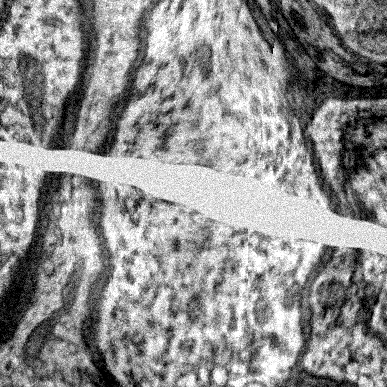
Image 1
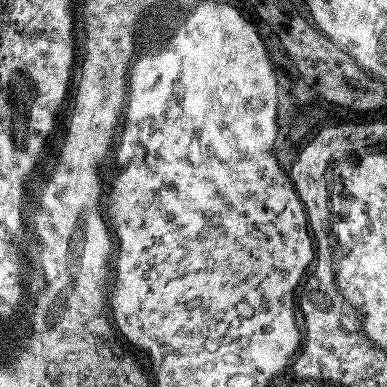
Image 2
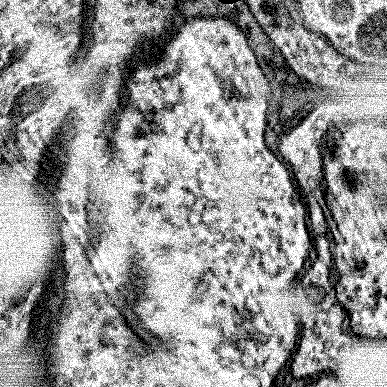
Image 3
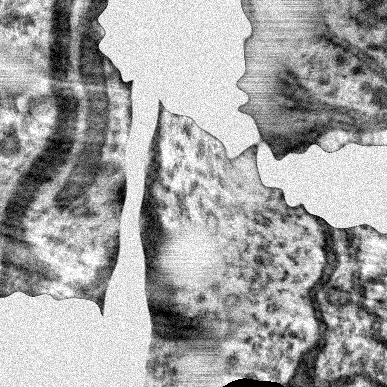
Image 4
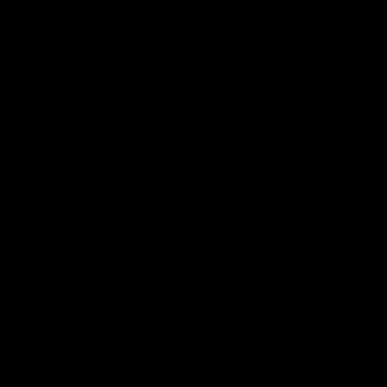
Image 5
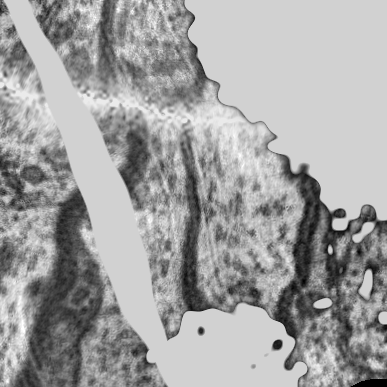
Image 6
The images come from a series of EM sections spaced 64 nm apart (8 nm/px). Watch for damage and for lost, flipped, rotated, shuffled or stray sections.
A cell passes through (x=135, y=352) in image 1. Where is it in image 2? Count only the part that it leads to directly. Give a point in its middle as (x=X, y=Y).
(x=202, y=136)

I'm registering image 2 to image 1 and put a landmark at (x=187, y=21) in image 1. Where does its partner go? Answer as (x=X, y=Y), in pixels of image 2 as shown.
(x=185, y=33)

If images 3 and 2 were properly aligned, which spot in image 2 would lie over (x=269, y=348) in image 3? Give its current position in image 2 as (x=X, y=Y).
(x=254, y=349)

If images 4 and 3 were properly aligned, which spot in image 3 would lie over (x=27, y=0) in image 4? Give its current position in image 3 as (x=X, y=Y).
(x=60, y=6)

